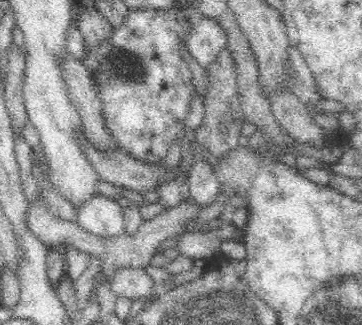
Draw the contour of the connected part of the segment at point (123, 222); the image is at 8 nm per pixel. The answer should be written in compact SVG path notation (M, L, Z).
M93 195L77 205L76 220L88 233L100 237L115 237L126 231L131 222L115 199L105 195Z

